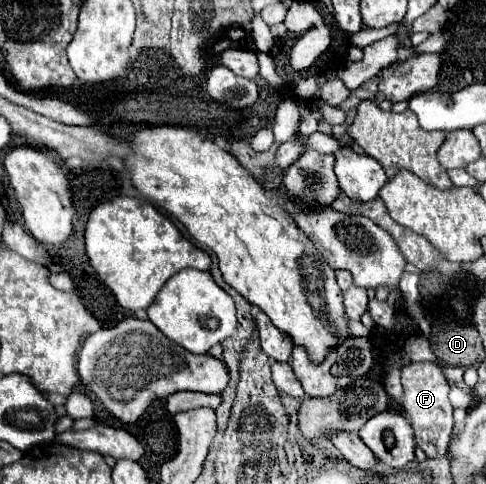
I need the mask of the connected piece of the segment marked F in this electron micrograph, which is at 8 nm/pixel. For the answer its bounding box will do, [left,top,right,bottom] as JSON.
[401,362,453,458]

